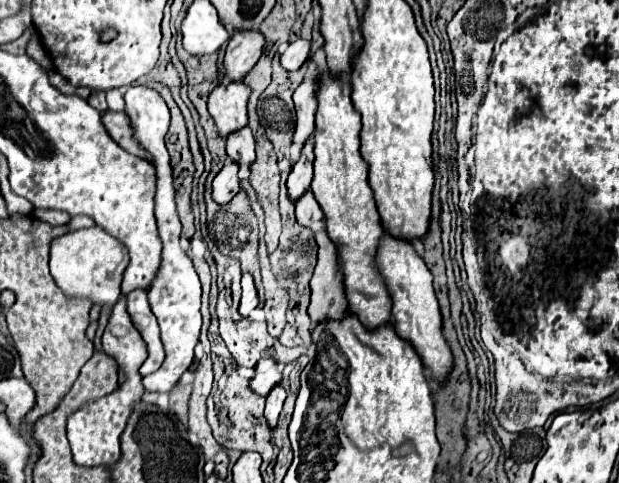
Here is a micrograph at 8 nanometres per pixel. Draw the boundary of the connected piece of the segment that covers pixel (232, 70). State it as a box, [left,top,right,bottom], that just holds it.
[226,31,266,81]

